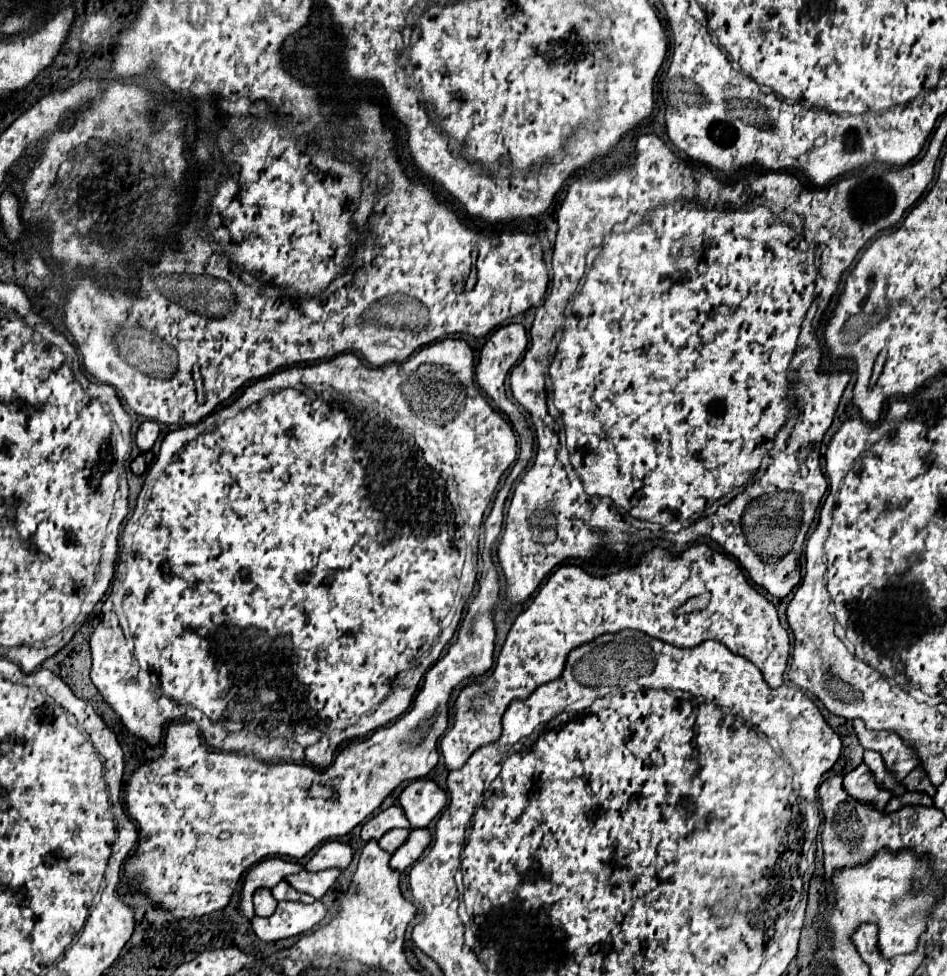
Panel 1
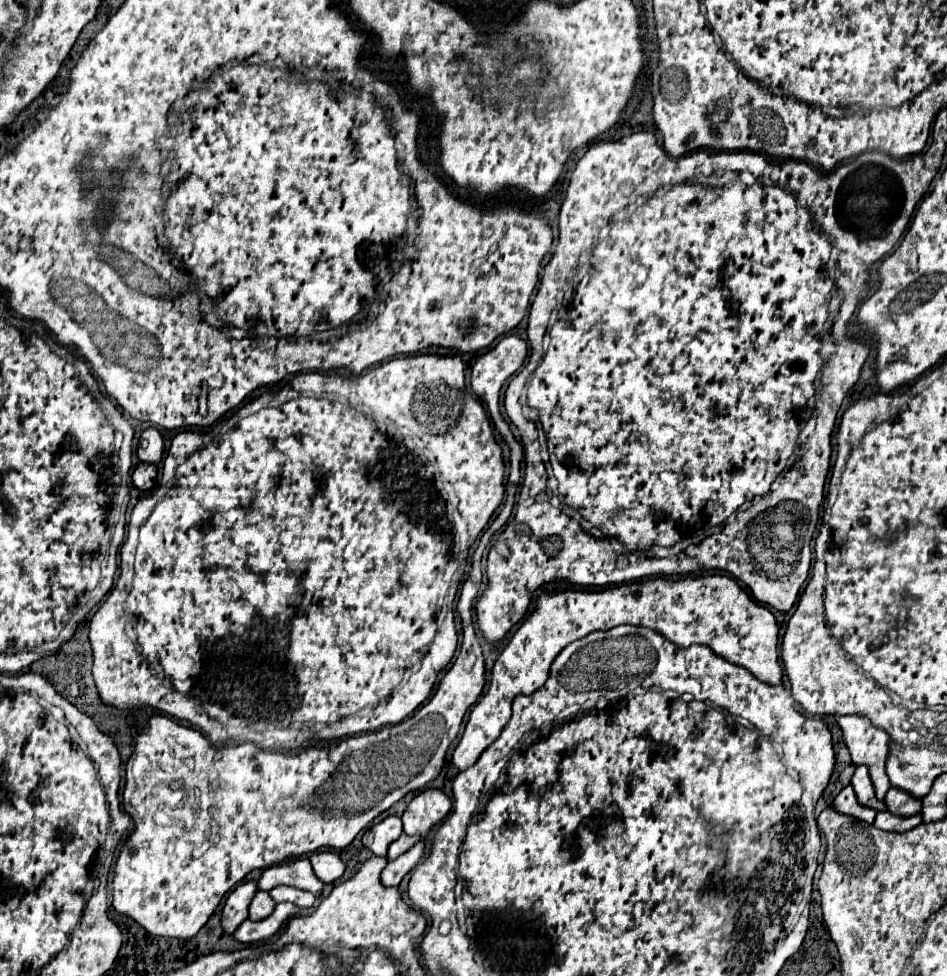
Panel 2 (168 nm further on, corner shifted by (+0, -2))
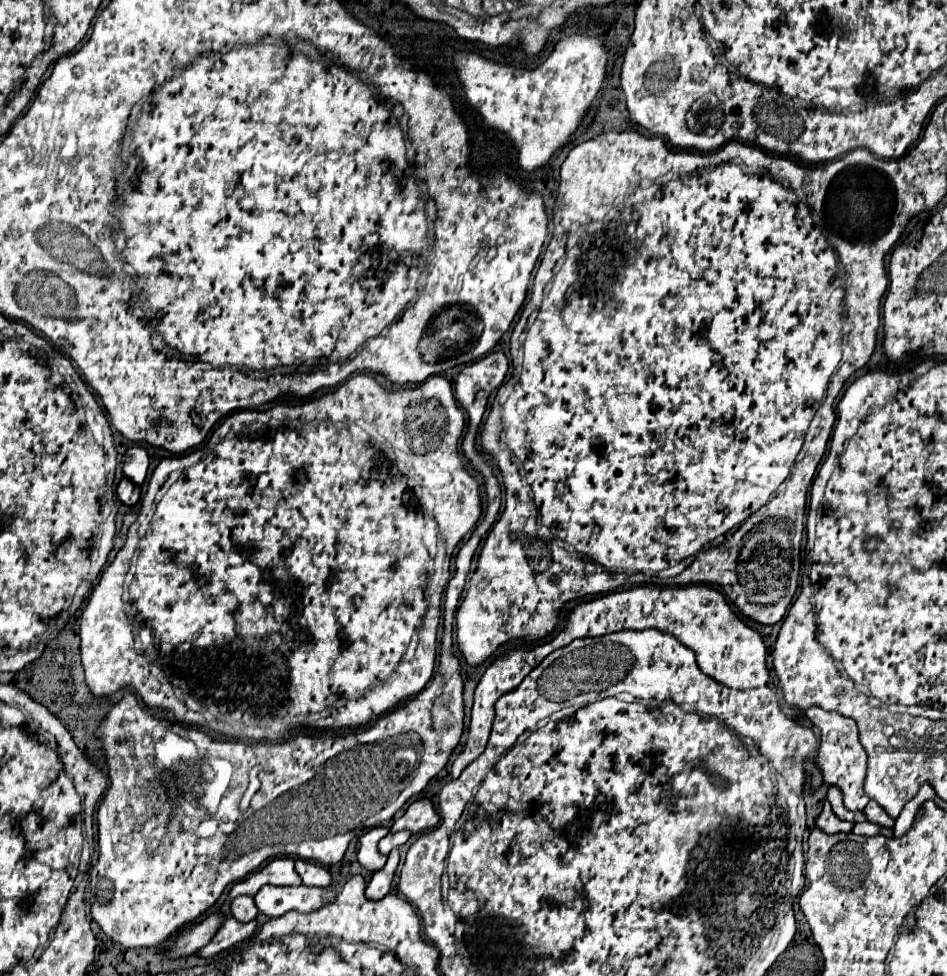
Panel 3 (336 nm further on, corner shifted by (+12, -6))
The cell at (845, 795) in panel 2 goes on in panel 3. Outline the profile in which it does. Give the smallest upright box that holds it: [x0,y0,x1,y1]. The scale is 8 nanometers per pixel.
[816,804,854,834]

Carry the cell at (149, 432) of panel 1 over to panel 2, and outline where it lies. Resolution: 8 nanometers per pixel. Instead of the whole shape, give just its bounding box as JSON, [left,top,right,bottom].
[136,428,162,464]

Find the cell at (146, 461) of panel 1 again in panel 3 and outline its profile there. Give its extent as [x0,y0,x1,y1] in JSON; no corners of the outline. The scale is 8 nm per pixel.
[116,478,140,506]

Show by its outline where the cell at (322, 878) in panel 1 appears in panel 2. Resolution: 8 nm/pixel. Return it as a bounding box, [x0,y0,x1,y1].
[258,858,324,894]

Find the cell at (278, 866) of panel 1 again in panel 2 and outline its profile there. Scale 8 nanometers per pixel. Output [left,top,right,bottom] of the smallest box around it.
[222,880,258,934]

